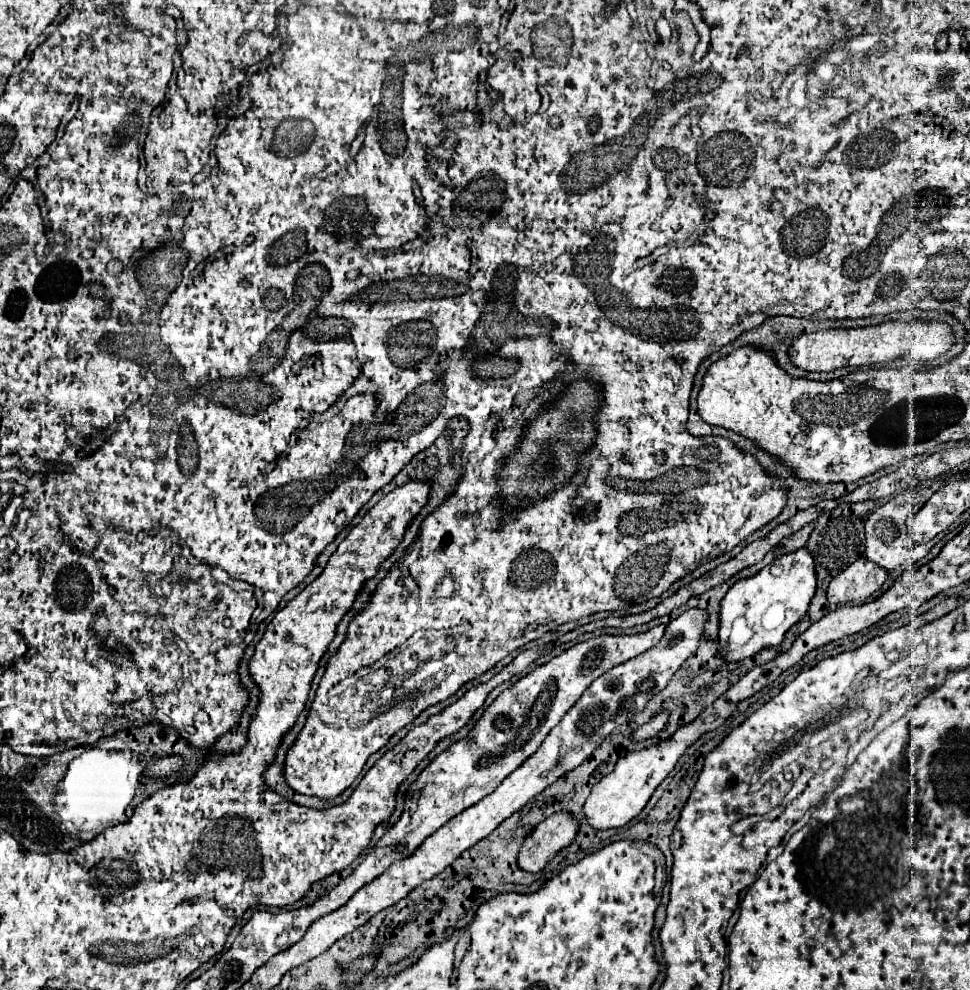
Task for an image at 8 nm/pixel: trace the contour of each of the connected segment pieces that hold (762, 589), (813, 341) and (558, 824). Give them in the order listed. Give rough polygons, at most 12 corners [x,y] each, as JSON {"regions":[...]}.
{"regions":[[[806,550],[736,582],[720,602],[718,654],[782,644],[816,594]],[[884,322],[794,338],[788,356],[808,372],[910,356],[952,346],[944,322]],[[560,810],[522,842],[518,868],[540,872],[576,840],[580,822]]]}

